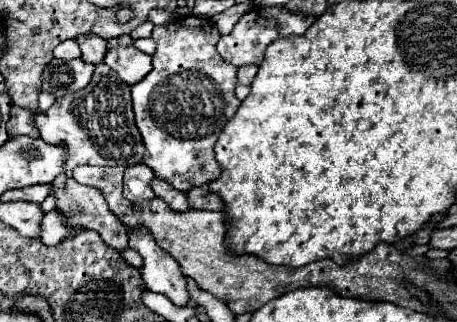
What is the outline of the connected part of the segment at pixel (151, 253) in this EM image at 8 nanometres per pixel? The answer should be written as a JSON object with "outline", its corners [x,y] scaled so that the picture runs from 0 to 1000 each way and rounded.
{"outline":[[[304,696],[300,708],[282,708],[282,702],[274,708],[282,720],[282,770],[291,770],[313,795],[309,863],[317,894],[330,907],[361,913],[383,950],[405,950],[414,925],[387,807],[374,789],[352,783],[348,758],[322,720],[317,702]]]}

